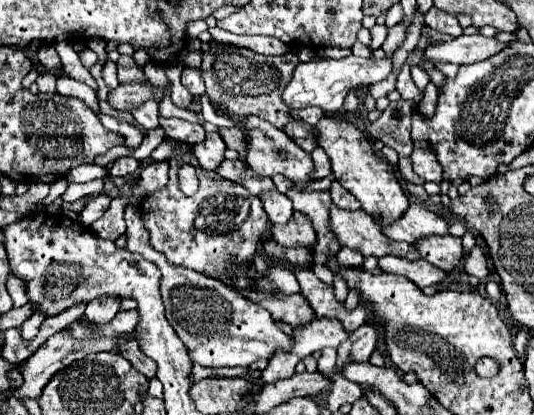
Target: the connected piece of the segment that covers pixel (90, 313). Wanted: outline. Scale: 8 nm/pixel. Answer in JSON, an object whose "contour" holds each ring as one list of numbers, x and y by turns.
{"contour":[[106,296,106,298,96,298,96,302,88,304,84,316,94,324,106,324,116,316,118,310,120,310,120,302,116,298]]}

